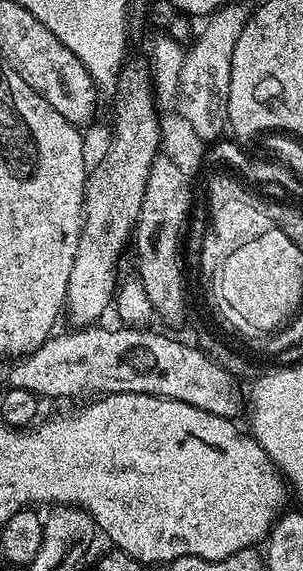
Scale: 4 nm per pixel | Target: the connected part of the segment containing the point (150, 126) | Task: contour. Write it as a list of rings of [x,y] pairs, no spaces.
[[[146,66],[130,67],[123,67],[113,93],[114,137],[110,140],[110,149],[99,162],[98,169],[89,173],[86,182],[82,233],[72,262],[72,274],[68,274],[64,309],[74,326],[97,325],[106,307],[109,304],[111,307],[119,283],[118,259],[131,243],[132,233],[138,224],[138,211],[144,198],[148,170],[160,154],[160,108],[156,103],[150,69]]]

